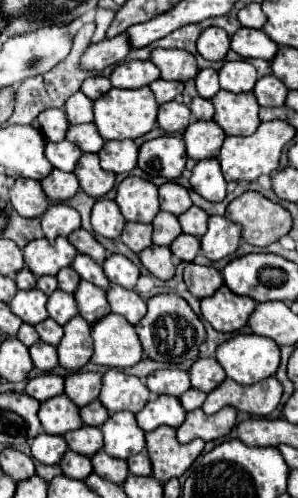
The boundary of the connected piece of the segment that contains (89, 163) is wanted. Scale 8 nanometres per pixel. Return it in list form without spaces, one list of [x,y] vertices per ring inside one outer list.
[[[82,154],[82,160],[78,160],[78,168],[74,170],[74,174],[80,180],[80,188],[94,198],[108,194],[116,180],[114,172],[106,172],[100,168],[98,154]]]

